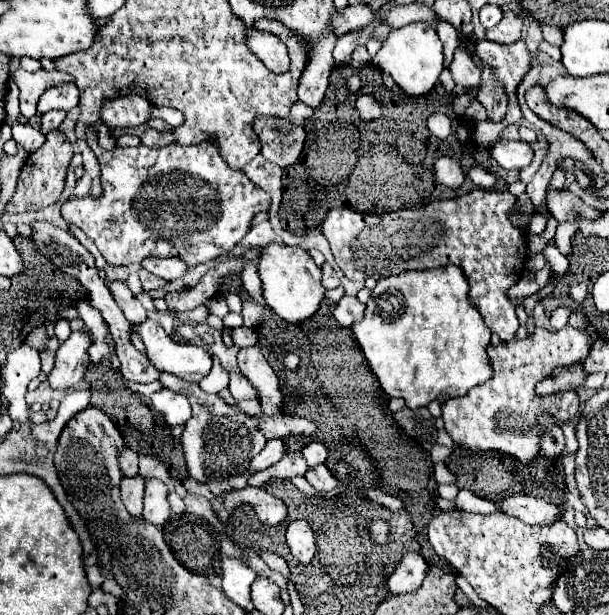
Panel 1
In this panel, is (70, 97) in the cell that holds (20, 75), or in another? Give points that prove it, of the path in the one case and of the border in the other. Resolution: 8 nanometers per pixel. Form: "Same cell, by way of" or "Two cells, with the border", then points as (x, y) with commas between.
Two cells, with the border (38, 113), (37, 104), (39, 103), (39, 98), (45, 93), (45, 90), (47, 90), (47, 88), (59, 85), (60, 83), (75, 82)

